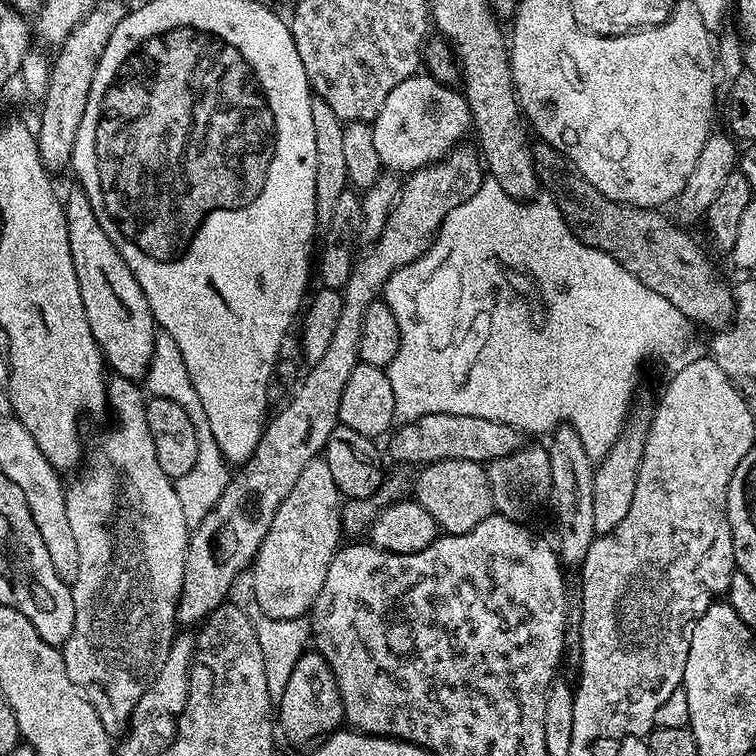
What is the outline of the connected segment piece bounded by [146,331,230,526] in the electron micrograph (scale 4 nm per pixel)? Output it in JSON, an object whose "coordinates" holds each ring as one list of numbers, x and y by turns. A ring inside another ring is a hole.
{"coordinates":[[157,331,154,338,154,354,150,358,150,366,148,367,146,392,149,397,170,398,170,402,178,402,184,405,186,414,190,414,190,422,194,422,194,430,198,434,198,458,200,460,194,462,193,468,187,474,182,474,182,478,174,481,176,493,178,494,178,503,182,506,182,514,186,517,186,522,189,526,193,525,202,518,206,518,206,514,210,514,214,502,218,502,218,498,222,498,222,490,226,490,230,479,230,465,224,459,224,455,220,453,220,447,218,442,214,440,214,434,210,434,208,419,202,410,202,402,198,399,198,390,194,390,194,382,190,382,190,374,186,370,186,362,182,362,182,350,178,350,178,345,174,342,174,338,170,338,170,334,165,332]]}

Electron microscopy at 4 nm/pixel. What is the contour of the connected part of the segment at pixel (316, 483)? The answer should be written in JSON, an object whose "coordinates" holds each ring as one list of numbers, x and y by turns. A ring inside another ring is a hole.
{"coordinates":[[317,458,304,467,302,474,298,474,294,490,290,490,282,506,278,506,278,514,274,514,274,522,270,522,266,538,262,538,262,546,250,568,251,599,272,619,307,617,311,613,312,603,318,598,318,590,322,590,322,582,326,582,326,570,330,570,336,549,341,547,340,536,342,537,342,497,330,474,330,466,323,458]]}

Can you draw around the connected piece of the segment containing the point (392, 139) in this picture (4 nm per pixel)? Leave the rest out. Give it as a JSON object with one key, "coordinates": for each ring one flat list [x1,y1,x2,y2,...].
{"coordinates":[[417,74,406,78,406,82,398,82,386,94,382,110,378,110,370,125,381,165,396,174,409,174,443,159,457,147,467,132,469,135,472,115,463,91,451,84,440,84,433,76]]}

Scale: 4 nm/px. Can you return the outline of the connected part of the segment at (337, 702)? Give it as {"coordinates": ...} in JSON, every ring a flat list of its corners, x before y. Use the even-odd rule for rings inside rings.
{"coordinates":[[315,650,301,653,287,680,281,704,278,707,278,728,292,744,315,745,326,736,341,731,345,723,342,694,338,692,338,682,322,654]]}

